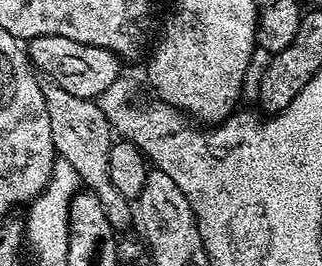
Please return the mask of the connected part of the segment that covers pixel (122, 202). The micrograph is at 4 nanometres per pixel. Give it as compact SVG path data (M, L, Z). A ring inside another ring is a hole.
M46 81L42 87L58 157L73 166L84 187L92 191L101 201L106 219L111 226L117 232L126 231L123 229L133 222L136 223L137 212L134 203L119 192L109 176L109 154L112 152L115 134L104 110L94 99L72 96L56 82Z

